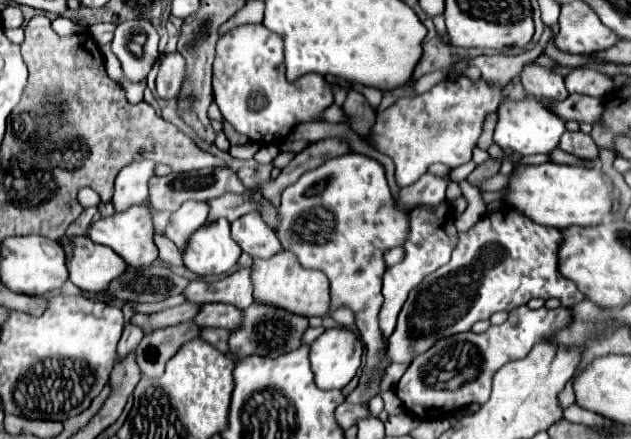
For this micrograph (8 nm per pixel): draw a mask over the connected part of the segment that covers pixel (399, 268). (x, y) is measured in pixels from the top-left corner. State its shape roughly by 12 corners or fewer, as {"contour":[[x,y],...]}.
{"contour":[[446,202],[410,210],[402,262],[386,268],[384,340],[414,284],[450,260],[456,214]]}

